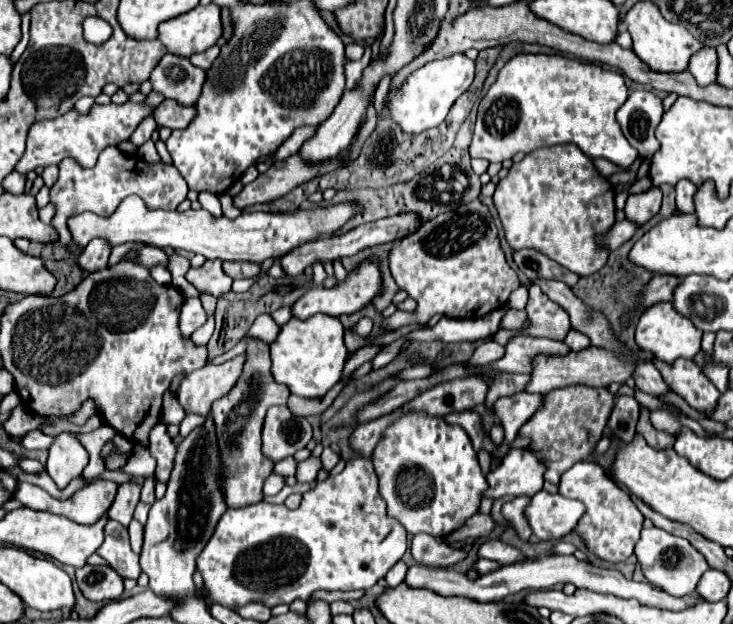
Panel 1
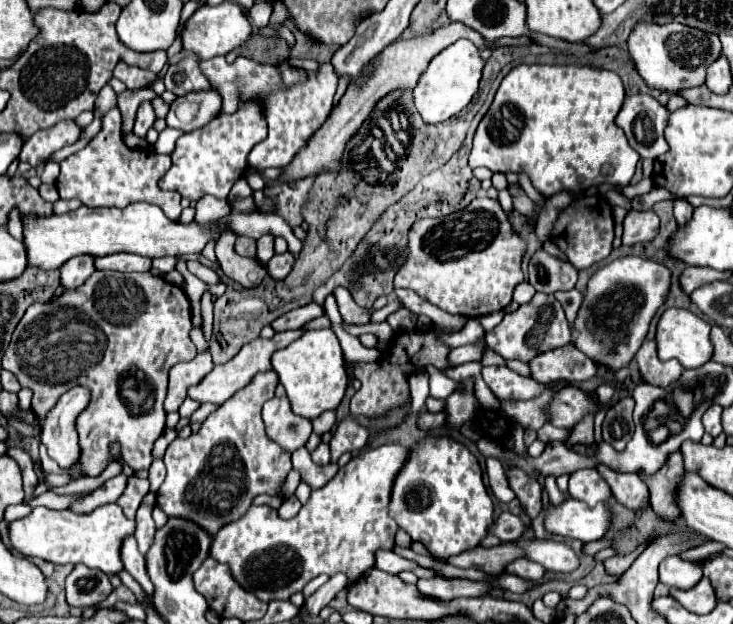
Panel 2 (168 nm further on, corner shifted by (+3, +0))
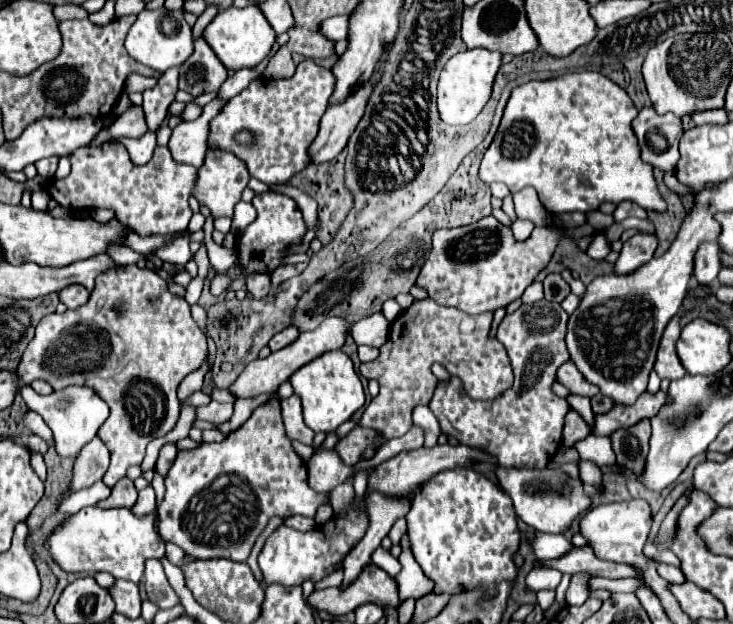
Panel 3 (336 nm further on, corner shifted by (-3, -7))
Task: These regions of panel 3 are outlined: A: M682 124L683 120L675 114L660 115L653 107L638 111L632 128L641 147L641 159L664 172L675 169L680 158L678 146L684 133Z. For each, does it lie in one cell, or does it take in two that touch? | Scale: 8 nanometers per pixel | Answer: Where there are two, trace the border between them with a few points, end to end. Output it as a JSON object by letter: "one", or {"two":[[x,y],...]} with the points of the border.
{"A":"one"}

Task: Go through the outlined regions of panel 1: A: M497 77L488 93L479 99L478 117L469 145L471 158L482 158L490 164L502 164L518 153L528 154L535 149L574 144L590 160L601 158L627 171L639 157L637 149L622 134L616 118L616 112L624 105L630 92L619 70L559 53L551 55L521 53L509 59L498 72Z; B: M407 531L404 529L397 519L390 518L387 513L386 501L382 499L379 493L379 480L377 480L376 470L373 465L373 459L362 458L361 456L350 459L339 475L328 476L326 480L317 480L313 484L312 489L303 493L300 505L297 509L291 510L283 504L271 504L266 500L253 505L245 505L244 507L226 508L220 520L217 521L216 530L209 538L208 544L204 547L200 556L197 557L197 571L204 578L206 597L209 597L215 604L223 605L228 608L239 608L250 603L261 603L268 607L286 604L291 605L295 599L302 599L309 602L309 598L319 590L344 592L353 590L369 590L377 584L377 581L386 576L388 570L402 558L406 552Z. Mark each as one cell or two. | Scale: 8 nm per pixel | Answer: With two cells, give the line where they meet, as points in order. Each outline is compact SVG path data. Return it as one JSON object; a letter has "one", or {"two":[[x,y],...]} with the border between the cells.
{"A":"one","B":"one"}

